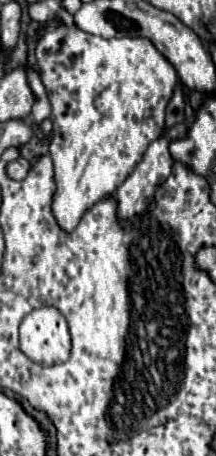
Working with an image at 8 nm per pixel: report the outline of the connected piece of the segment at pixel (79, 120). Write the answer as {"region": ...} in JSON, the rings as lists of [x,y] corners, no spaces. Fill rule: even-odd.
{"region":[[[66,25],[42,35],[36,45],[36,59],[52,105],[54,123],[50,155],[54,161],[56,195],[52,213],[64,231],[72,231],[80,217],[96,201],[108,197],[126,181],[126,177],[142,161],[146,147],[164,133],[164,111],[172,97],[174,85],[178,83],[178,75],[166,57],[144,37],[104,39]]]}

